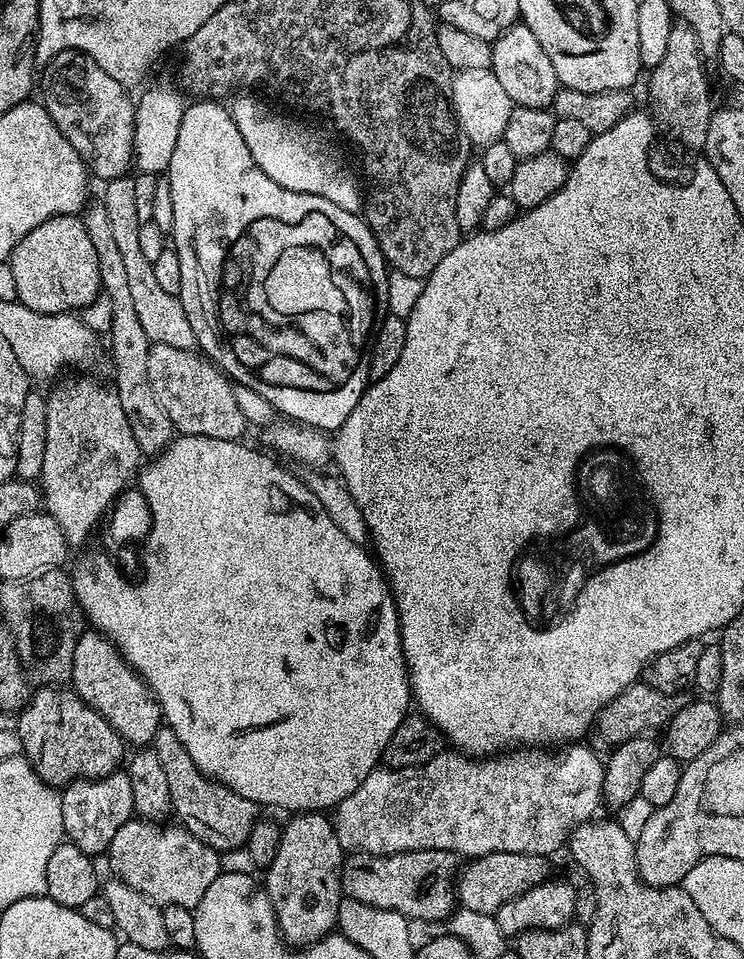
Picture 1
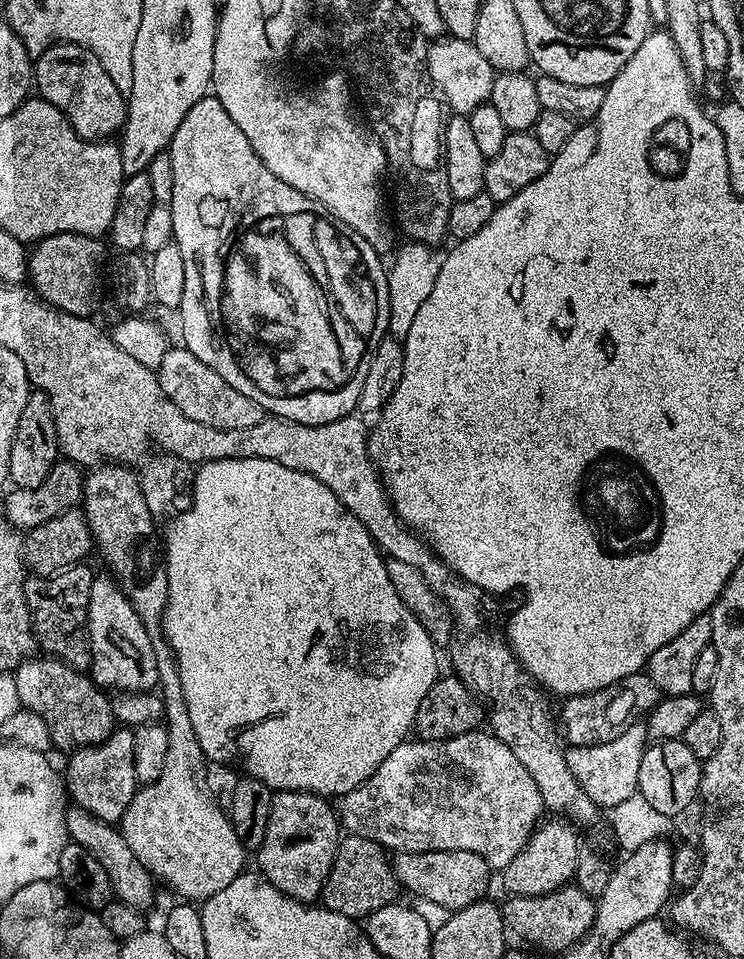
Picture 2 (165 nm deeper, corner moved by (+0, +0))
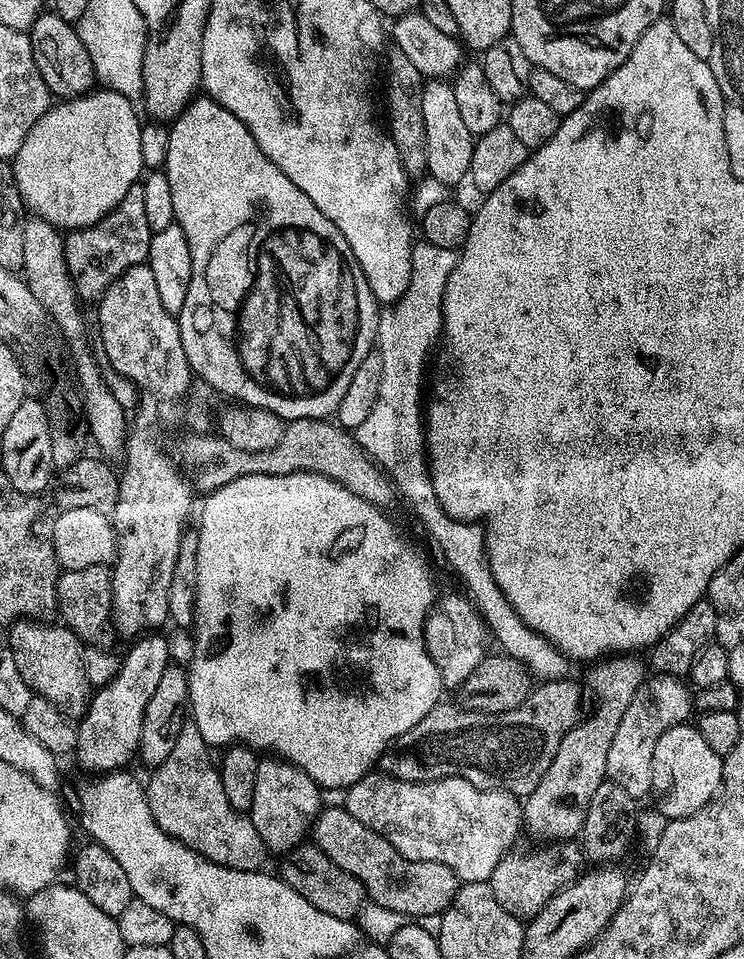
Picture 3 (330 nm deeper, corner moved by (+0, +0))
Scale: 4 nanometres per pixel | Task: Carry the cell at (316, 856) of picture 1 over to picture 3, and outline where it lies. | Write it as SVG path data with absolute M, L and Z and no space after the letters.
M283 758L261 759L254 778L254 802L250 819L254 830L262 838L269 853L287 854L305 843L304 836L313 831L317 816L322 811L320 793L322 789L298 766Z

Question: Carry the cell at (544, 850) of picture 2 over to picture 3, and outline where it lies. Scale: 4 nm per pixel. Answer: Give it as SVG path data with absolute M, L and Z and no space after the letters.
M617 654L611 658L601 659L593 663L588 672L588 684L600 696L600 709L593 716L588 715L562 738L562 746L558 746L558 754L554 754L554 762L546 766L546 774L537 784L533 784L532 792L522 804L522 824L532 836L537 836L540 842L568 842L579 837L584 830L586 810L590 810L590 798L594 798L594 790L602 786L608 774L608 755L610 742L618 730L618 722L622 722L622 714L626 714L626 706L634 702L634 694L646 679L646 664L632 654Z

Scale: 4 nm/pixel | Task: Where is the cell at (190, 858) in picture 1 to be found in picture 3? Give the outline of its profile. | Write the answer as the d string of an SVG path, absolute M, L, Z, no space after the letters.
M185 722L182 730L178 730L178 738L174 741L174 750L151 773L152 777L146 780L148 805L150 814L154 814L154 822L166 830L178 842L187 848L192 848L202 854L210 862L221 864L234 870L254 872L265 867L264 856L266 849L258 830L254 830L251 819L245 813L235 812L226 798L226 790L222 790L222 778L219 767L214 763L214 756L210 753L210 745L202 738L202 730L191 722Z

